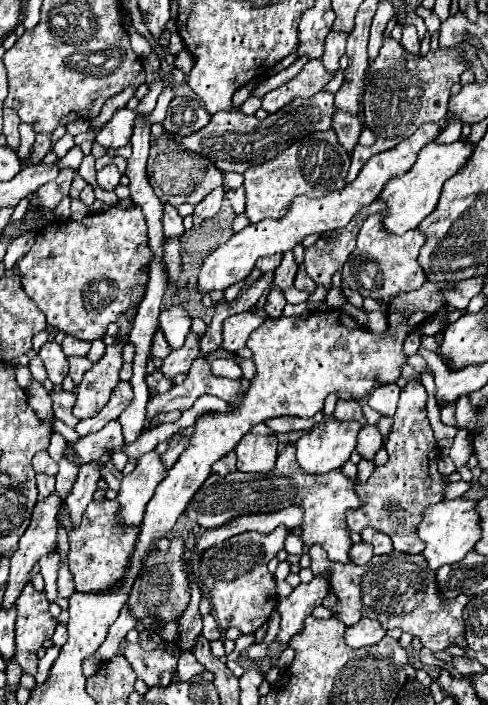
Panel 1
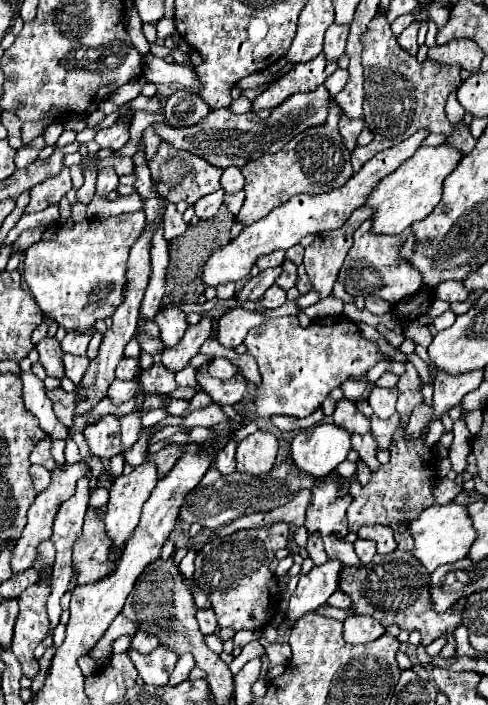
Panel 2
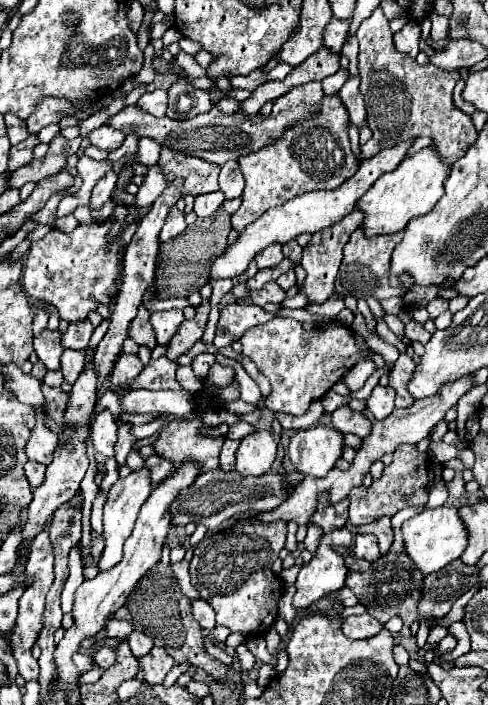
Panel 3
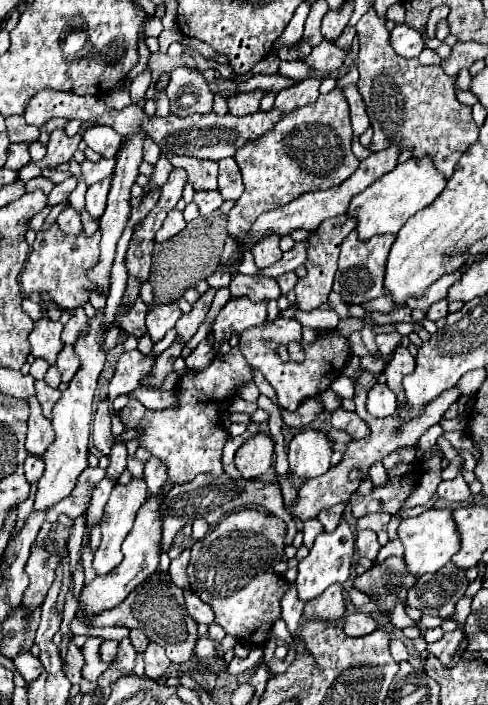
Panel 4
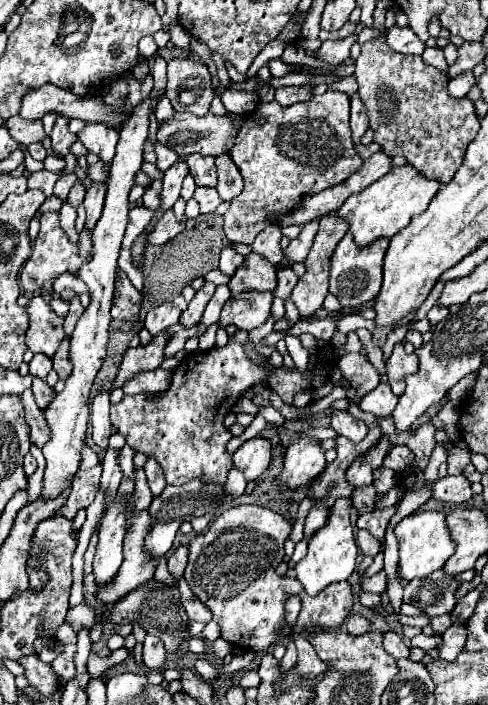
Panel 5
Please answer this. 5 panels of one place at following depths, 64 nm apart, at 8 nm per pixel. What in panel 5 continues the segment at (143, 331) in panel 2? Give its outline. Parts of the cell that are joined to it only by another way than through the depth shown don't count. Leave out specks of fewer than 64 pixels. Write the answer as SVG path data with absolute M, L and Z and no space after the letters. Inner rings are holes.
M120 270L116 278L116 290L114 290L114 300L112 300L112 318L114 320L130 320L138 318L138 308L140 308L140 292L132 286L128 274Z

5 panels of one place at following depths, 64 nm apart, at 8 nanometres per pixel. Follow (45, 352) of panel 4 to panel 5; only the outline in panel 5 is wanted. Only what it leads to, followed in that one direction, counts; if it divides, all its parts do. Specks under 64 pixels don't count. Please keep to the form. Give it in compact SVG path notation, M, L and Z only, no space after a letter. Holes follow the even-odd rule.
M40 294L30 298L26 310L30 316L30 326L26 330L26 346L34 354L44 352L52 358L56 348L60 346L60 340L64 338L64 318L58 316Z

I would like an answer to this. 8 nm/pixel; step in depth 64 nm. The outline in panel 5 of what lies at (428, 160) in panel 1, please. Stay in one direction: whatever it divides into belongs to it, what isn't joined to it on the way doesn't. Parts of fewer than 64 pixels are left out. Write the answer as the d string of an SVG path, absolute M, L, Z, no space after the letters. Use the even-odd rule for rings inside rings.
M406 164L402 168L392 168L386 176L382 176L380 180L370 184L366 190L362 190L360 194L350 196L340 206L336 216L348 222L348 226L350 226L348 232L352 234L354 242L360 248L370 246L374 240L392 238L402 228L406 228L416 214L420 214L420 212L424 212L428 208L430 200L438 192L438 188L440 188L438 180L424 178L422 174L416 172L416 168Z

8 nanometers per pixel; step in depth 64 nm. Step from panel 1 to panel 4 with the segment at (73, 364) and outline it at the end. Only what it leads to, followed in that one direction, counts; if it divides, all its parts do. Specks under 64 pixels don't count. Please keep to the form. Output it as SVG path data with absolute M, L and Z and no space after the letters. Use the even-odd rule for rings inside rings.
M66 344L62 348L62 352L58 354L58 360L56 360L56 366L62 374L62 382L68 382L72 380L72 376L76 374L76 368L80 366L80 362L76 360L76 354L74 354L74 348L70 344Z

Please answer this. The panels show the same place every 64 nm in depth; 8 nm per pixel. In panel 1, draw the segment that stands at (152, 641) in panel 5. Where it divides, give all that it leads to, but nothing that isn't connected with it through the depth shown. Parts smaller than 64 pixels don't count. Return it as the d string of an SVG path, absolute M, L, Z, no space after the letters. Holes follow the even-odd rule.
M162 642L156 650L144 650L138 644L126 644L124 656L146 686L168 686L172 682L180 648L166 642Z

